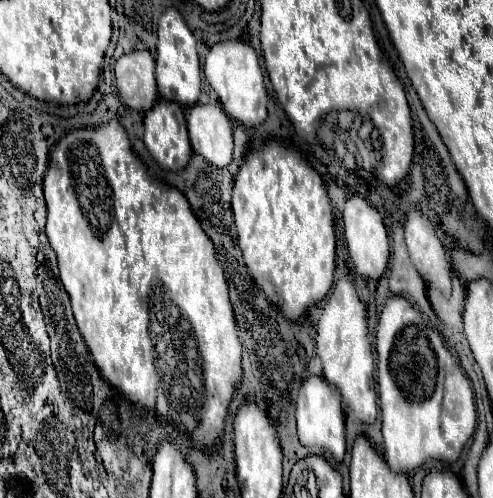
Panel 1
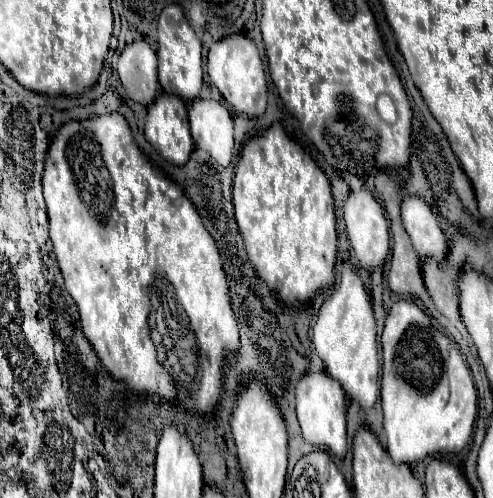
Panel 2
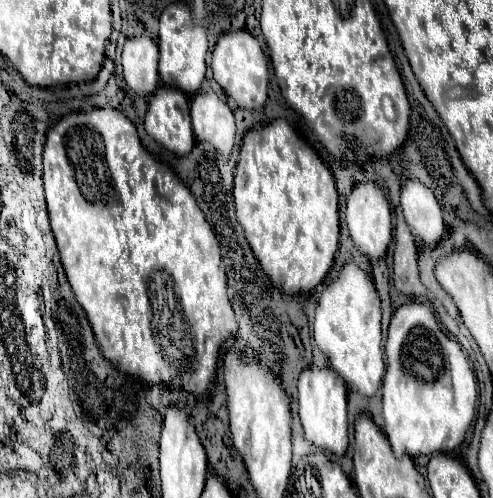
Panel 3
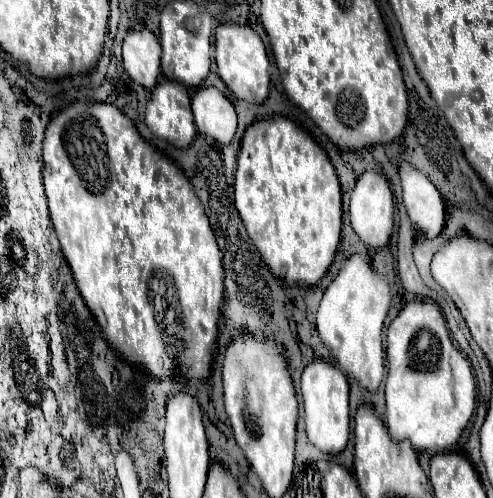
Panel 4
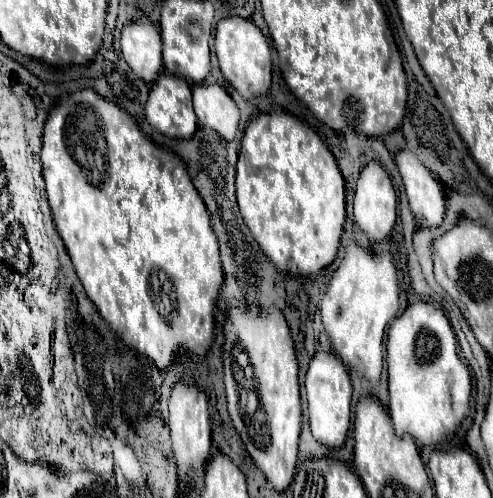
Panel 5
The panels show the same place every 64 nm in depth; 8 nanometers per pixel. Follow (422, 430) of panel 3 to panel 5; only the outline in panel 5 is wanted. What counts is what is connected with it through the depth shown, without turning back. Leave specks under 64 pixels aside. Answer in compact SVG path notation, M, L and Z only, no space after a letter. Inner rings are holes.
M428 302L410 304L388 330L388 414L396 436L410 434L418 446L452 440L470 414L472 376L462 370L458 342L448 318Z

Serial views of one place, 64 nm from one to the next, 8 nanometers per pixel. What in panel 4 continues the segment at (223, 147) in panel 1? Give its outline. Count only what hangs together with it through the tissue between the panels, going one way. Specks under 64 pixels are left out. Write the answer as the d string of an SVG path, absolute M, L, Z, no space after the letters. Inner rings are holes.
M214 86L198 88L192 96L194 124L200 134L214 138L220 146L228 146L236 132L236 110L232 102Z

